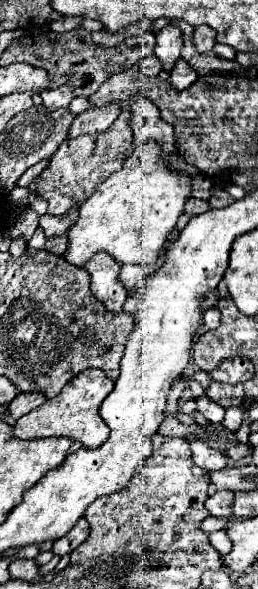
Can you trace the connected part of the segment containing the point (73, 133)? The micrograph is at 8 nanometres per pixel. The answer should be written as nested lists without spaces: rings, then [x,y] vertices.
[[[115,104],[85,110],[75,116],[75,120],[67,132],[67,138],[79,138],[83,134],[101,134],[117,120],[117,116],[119,116],[119,108]]]

